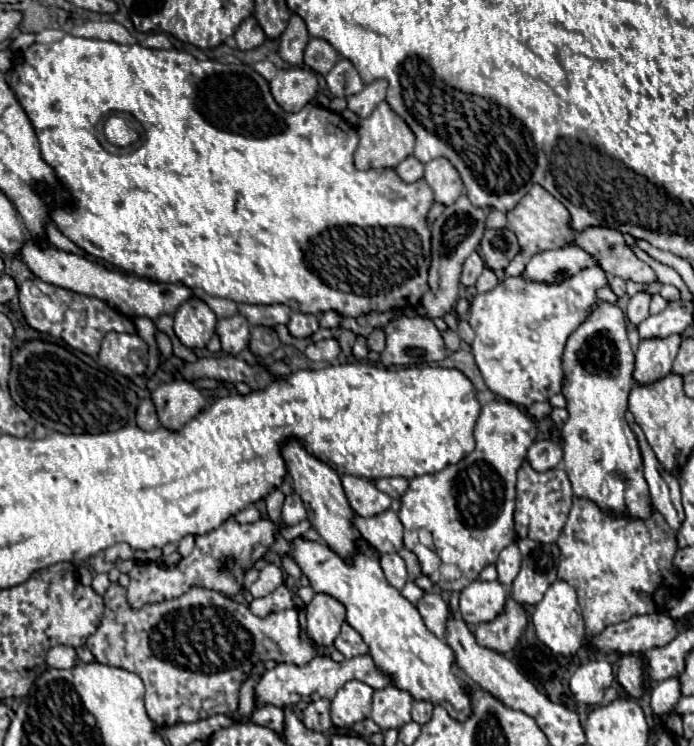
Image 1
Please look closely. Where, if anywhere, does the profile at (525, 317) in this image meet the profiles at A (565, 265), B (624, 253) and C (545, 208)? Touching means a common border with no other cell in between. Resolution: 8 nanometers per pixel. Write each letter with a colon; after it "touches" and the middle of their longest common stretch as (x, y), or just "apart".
A: touches (556, 282)
B: touches (602, 268)
C: touches (512, 276)

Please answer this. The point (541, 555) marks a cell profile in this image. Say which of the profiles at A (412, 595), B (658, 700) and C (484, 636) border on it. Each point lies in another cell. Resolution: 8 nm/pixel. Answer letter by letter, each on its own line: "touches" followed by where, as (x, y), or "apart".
A: apart
B: apart
C: touches (518, 603)

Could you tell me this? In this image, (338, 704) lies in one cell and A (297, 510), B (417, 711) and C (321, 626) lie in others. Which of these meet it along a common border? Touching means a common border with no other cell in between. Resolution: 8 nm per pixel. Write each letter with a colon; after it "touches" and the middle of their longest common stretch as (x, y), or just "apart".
A: apart
B: apart
C: apart

